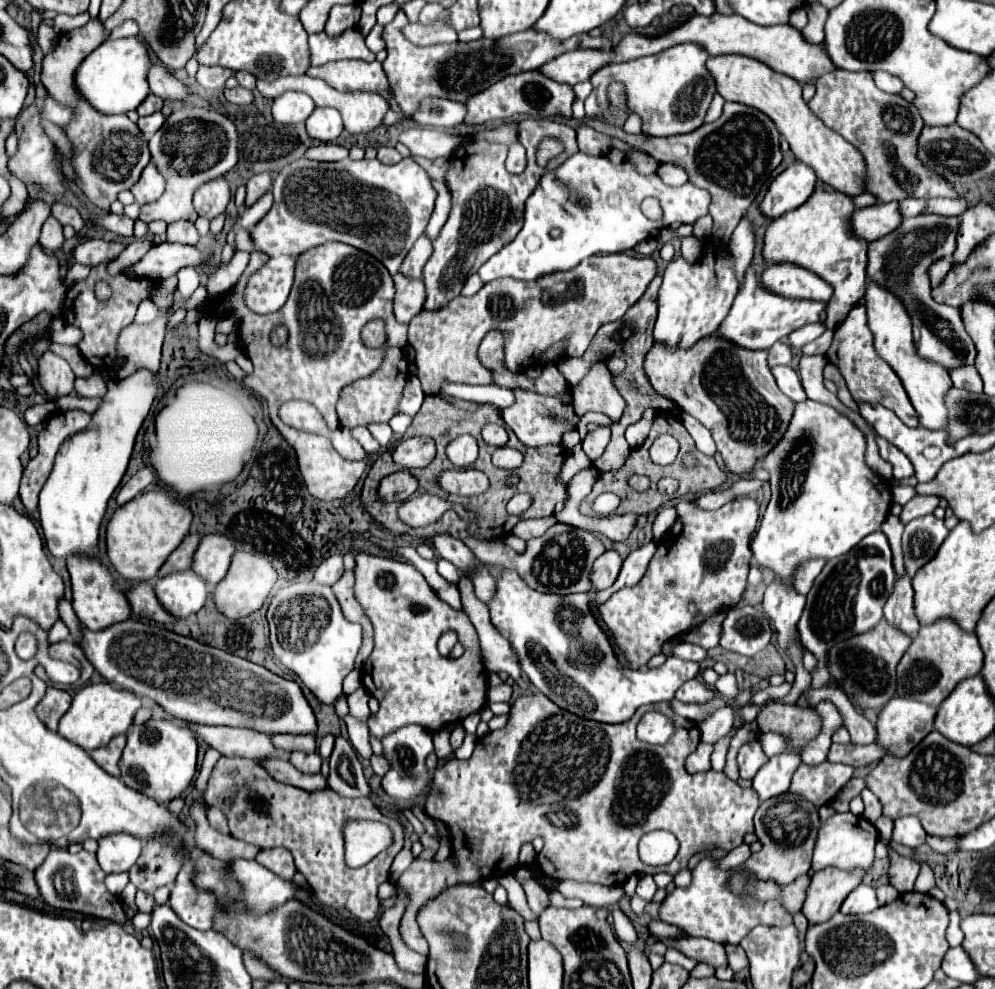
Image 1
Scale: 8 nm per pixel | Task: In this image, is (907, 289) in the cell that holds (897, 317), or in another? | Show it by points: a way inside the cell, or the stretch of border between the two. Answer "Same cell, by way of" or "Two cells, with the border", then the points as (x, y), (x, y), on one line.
Two cells, with the border (868, 281), (873, 281), (875, 284), (882, 286), (903, 303), (912, 320), (912, 335), (919, 356), (938, 362), (940, 365), (950, 369)

